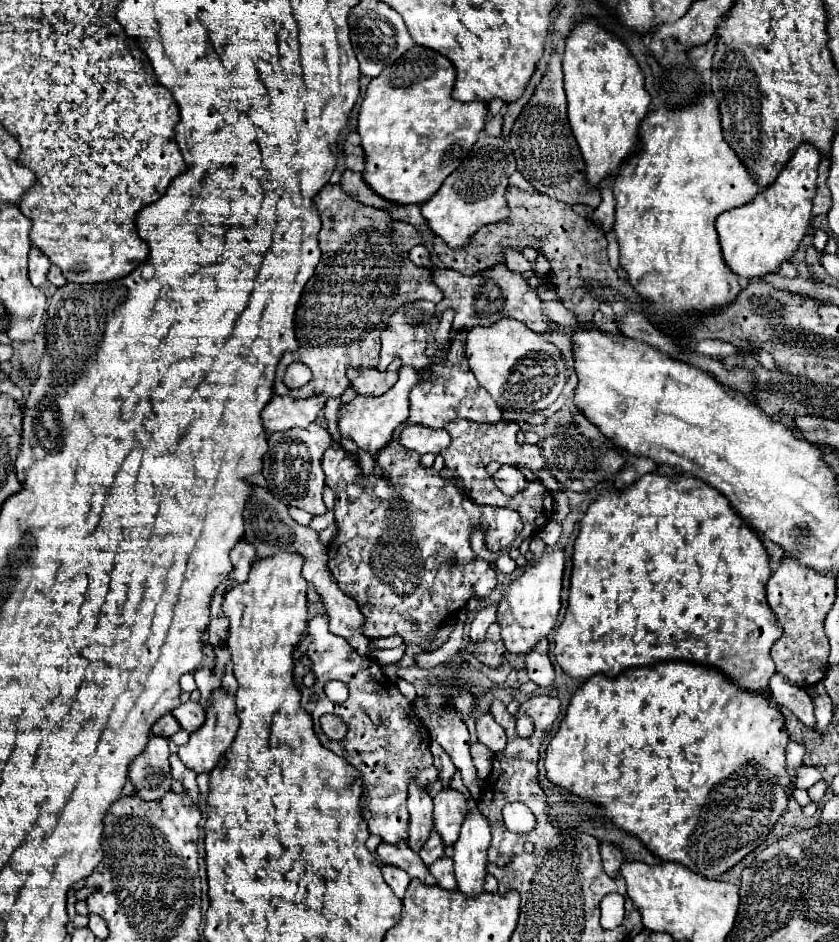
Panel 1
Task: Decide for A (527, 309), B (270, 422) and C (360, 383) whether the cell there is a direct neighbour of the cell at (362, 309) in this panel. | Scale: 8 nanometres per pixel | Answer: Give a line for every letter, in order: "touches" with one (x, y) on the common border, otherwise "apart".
A: touches (427, 269)
B: touches (301, 397)
C: touches (356, 367)

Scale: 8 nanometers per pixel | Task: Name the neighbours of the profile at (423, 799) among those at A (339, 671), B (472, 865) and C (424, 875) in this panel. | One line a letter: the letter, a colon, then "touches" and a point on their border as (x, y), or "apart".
A: touches (407, 800)
B: apart
C: touches (410, 847)

